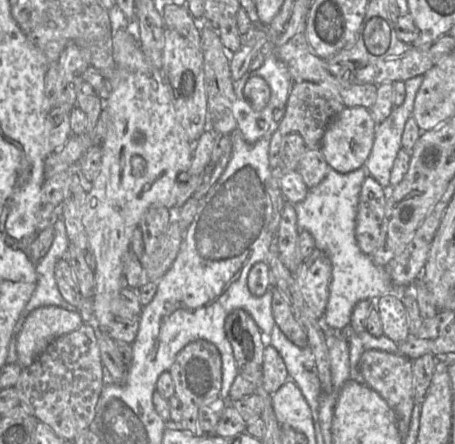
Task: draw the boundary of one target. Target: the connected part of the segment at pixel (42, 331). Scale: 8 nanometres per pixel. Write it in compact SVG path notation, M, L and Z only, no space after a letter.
M42 306L33 310L17 340L17 363L30 366L56 338L77 330L83 324L77 310Z

